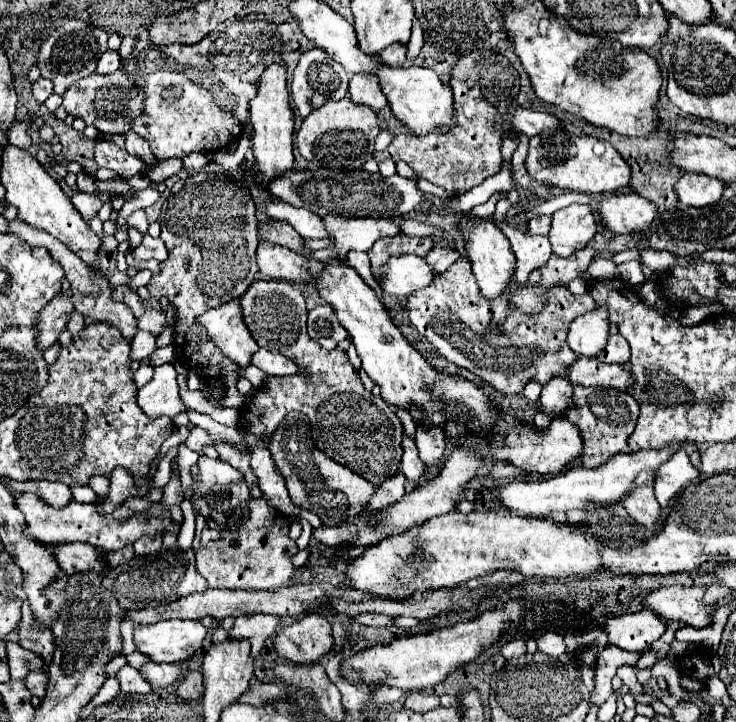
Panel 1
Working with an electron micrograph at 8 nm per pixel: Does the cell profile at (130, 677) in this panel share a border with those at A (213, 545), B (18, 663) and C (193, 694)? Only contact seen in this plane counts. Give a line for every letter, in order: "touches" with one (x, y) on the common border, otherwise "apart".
A: apart
B: apart
C: apart

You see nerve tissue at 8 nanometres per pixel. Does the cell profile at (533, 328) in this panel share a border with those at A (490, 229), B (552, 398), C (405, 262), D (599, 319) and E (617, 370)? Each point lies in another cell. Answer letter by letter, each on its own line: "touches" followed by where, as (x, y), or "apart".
A: touches (478, 284)
B: touches (553, 377)
C: touches (420, 288)
D: touches (569, 327)
E: touches (569, 365)

